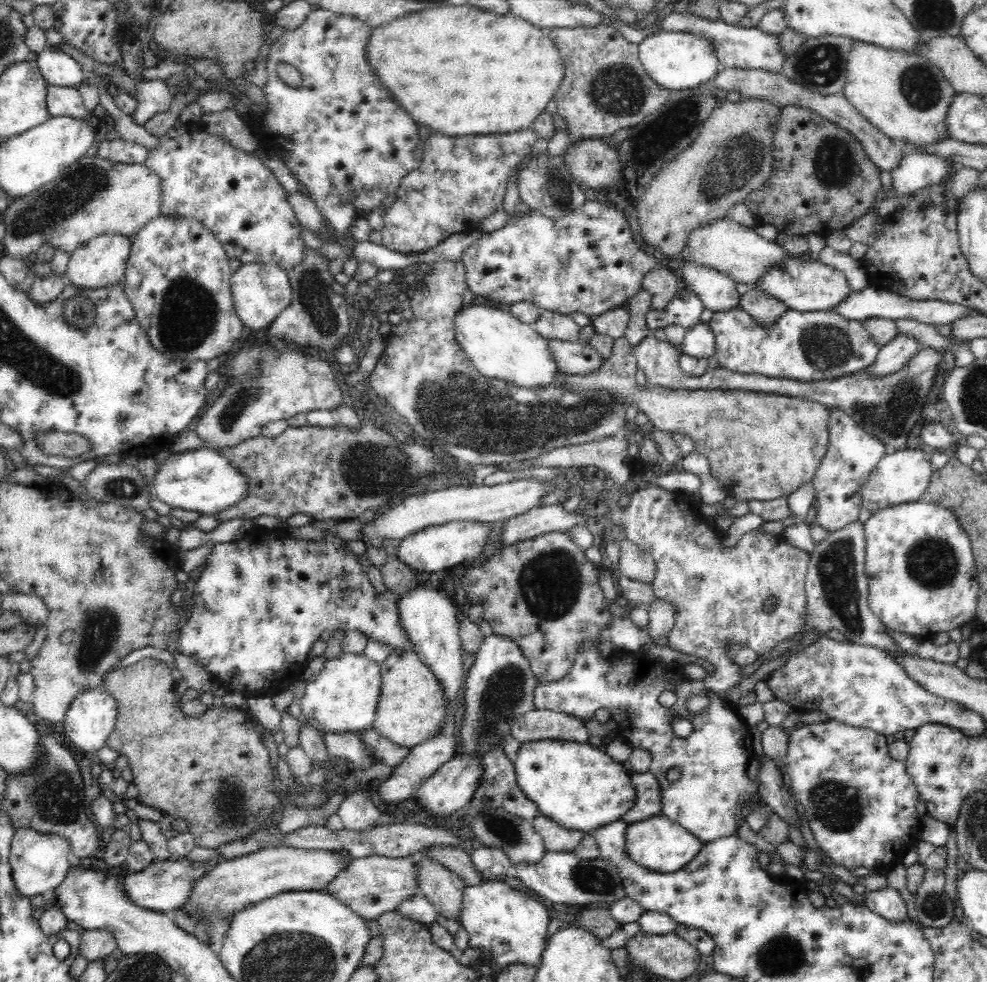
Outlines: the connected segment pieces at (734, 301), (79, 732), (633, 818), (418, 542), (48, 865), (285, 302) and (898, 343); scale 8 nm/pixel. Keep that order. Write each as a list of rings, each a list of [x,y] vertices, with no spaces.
[[[686,263],[681,281],[696,293],[704,310],[722,314],[740,308],[740,295],[734,287],[735,282],[714,269]]]
[[[101,687],[83,691],[70,702],[64,714],[60,734],[64,740],[72,740],[72,748],[80,748],[84,752],[96,752],[106,746],[107,738],[114,731],[117,720],[117,706],[115,699],[109,696]]]
[[[650,771],[630,772],[628,775],[634,786],[635,800],[618,820],[630,824],[650,816],[660,815],[661,789],[656,777]]]
[[[452,521],[451,523],[429,526],[411,534],[396,544],[396,557],[408,569],[416,572],[440,572],[458,566],[460,562],[472,563],[482,554],[490,534],[488,523]]]
[[[18,829],[11,842],[9,858],[16,890],[22,896],[48,897],[64,882],[73,858],[70,843],[64,837],[42,834],[36,830]]]
[[[274,263],[242,265],[233,273],[230,282],[236,315],[244,326],[250,328],[250,331],[266,330],[278,318],[278,314],[281,314],[290,305],[291,284],[287,272]]]
[[[898,333],[888,344],[879,348],[876,360],[862,371],[872,378],[897,373],[917,353],[919,345],[914,337]]]

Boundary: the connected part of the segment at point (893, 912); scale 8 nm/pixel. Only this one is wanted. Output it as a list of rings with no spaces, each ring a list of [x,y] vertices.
[[[890,886],[876,891],[866,891],[864,904],[874,913],[888,922],[900,922],[907,919],[906,900]]]

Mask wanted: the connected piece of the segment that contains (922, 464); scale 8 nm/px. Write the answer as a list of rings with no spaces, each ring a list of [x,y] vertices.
[[[903,449],[886,454],[871,472],[869,481],[861,488],[863,507],[879,511],[902,503],[918,502],[926,497],[934,468],[929,457],[919,449]]]

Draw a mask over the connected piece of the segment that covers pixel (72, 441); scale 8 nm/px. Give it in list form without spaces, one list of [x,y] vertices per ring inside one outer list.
[[[58,431],[40,433],[36,437],[38,447],[46,455],[78,458],[89,449],[88,439],[79,434],[66,434]]]

